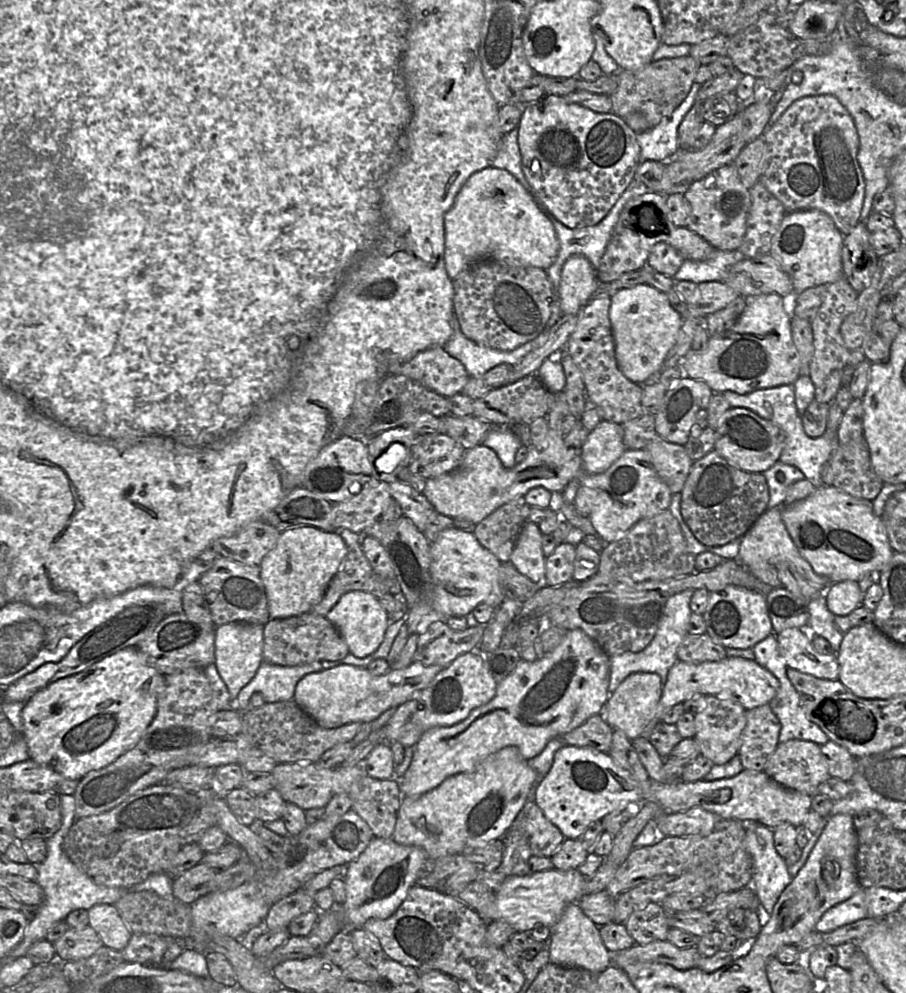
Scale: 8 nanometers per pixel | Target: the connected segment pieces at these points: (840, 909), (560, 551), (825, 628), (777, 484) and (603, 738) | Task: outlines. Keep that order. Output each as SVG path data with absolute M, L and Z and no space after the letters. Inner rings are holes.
M861 887L849 899L828 909L816 923L814 930L821 933L831 932L864 918L867 918L867 908L864 888Z
M567 542L559 543L554 552L546 557L545 585L556 587L573 579L576 546Z
M825 593L809 601L808 611L807 631L810 635L824 637L829 641L835 652L839 651L844 633L834 623L835 615L827 607Z
M779 460L764 471L763 475L769 488L768 508L783 507L788 487L805 478L800 469Z
M599 715L588 718L582 725L561 738L571 746L595 748L608 753L611 748L613 729Z

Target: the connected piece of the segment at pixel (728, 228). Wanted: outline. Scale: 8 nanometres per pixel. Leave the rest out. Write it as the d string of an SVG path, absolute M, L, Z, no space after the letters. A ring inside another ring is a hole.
M734 164L723 166L693 182L684 192L689 205L688 228L703 237L716 250L734 251L741 246L751 209L751 195Z

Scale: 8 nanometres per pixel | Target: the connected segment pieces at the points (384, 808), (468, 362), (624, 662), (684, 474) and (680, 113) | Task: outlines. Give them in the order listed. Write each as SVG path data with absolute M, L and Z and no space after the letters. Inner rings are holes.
M364 775L349 792L352 809L369 825L375 837L392 838L403 795L396 779L378 780Z
M453 320L453 333L443 345L445 351L459 360L466 368L470 377L482 377L486 372L500 364L515 365L524 357L521 355L530 352L549 338L549 331L545 330L535 339L511 350L501 351L481 346L468 339L460 330L459 324Z
M685 589L670 596L664 606L662 617L652 641L639 652L627 652L610 657L609 692L610 695L631 674L656 673L660 676L664 686L669 670L678 661L677 650L683 639L689 635L687 625L692 614L690 601L694 589Z
M657 434L645 449L652 457L657 474L672 494L681 492L693 464L684 445L670 443Z
M694 82L686 98L661 122L641 133L637 133L641 161L665 162L679 149L678 129L684 117L696 101L696 95L702 85Z

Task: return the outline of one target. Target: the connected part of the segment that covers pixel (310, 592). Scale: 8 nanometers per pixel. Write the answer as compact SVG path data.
M310 525L282 531L274 548L259 565L270 618L288 618L310 612L323 599L347 552L347 546L337 532Z

